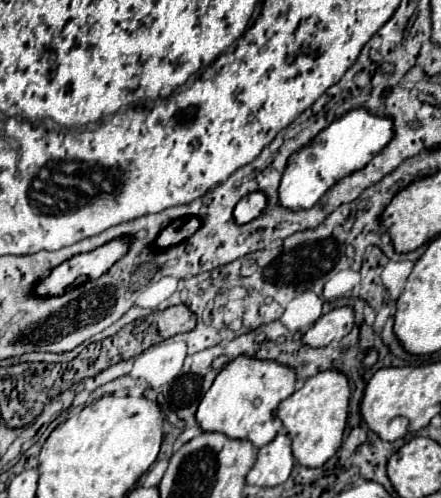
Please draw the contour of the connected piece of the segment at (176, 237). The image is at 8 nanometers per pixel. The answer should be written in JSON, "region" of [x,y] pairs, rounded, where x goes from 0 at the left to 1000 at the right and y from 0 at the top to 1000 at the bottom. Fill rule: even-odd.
{"region":[[[415,436],[401,440],[392,448],[383,448],[347,484],[347,496],[356,500],[383,500],[392,492],[406,492],[410,484],[420,484],[424,476],[433,476],[442,464],[451,460],[451,440],[447,436]]]}

